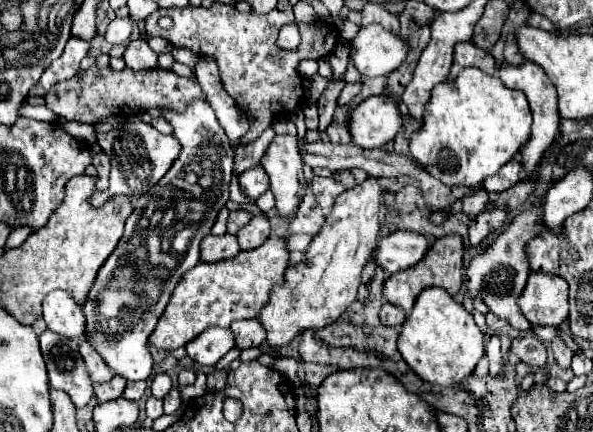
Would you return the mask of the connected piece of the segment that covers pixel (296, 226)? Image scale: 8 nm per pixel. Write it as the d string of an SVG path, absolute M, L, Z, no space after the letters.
M303 164L303 173L307 181L307 191L305 191L305 197L301 201L301 207L299 207L295 219L289 223L287 235L295 235L295 233L315 235L323 227L323 221L325 221L325 215L323 215L321 207L317 205L311 189L311 183L315 175L312 169L305 164Z

